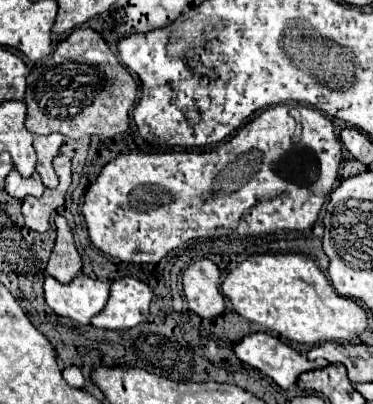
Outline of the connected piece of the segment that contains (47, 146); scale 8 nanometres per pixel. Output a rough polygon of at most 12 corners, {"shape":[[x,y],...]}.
{"shape":[[62,134],[34,136],[38,168],[46,188],[58,186],[52,160],[60,154]]}

